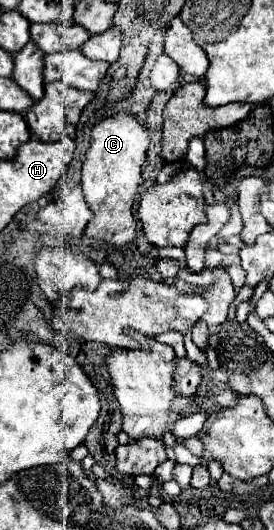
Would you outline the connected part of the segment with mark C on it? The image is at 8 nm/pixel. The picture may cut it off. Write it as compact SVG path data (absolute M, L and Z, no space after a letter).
M118 113L102 119L92 129L92 145L86 153L82 165L82 191L84 199L94 213L86 225L86 237L102 243L110 243L114 249L126 247L136 237L136 219L132 215L134 201L138 197L138 187L142 185L142 163L148 149L148 133L144 125L136 121L134 115Z

